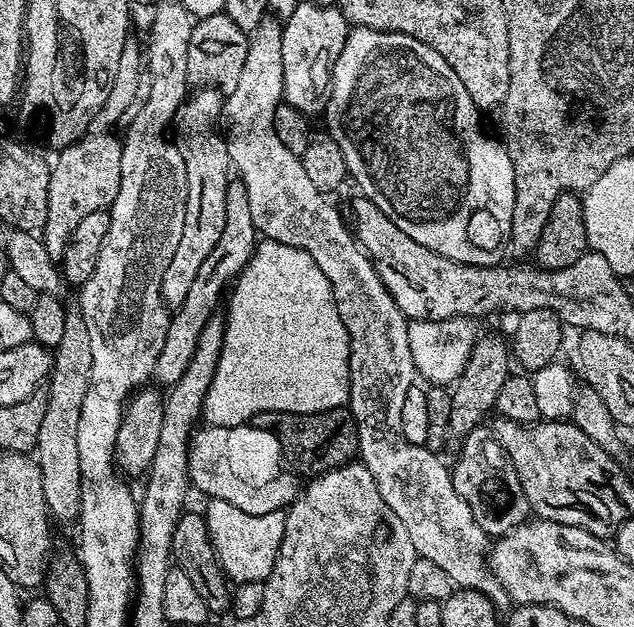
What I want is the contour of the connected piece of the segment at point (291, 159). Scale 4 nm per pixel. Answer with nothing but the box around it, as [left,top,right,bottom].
[221,16,507,603]

